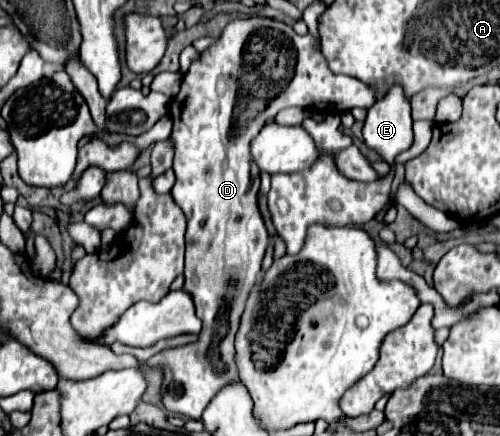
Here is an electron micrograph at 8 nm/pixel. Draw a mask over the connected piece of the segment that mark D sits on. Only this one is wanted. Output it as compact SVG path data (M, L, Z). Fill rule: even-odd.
M265 16L251 18L235 18L231 20L221 36L211 44L205 52L201 52L189 66L183 76L183 84L177 96L171 98L171 120L173 132L171 140L175 142L175 186L171 190L177 206L187 214L187 234L185 234L185 286L195 302L197 316L203 322L203 330L199 334L199 342L179 346L173 350L163 350L155 354L147 366L163 366L165 382L163 382L163 406L169 412L181 414L185 418L199 420L203 410L209 406L215 394L233 382L239 380L239 368L235 368L235 334L239 330L239 318L243 316L249 292L253 290L261 262L265 258L265 250L269 246L269 232L263 224L257 192L259 178L251 180L249 164L249 142L259 134L259 130L277 116L279 110L289 106L301 106L307 110L321 110L325 114L337 112L343 114L351 108L369 108L375 104L375 92L353 76L333 74L327 66L327 60L321 52L319 36L299 36L293 26Z

